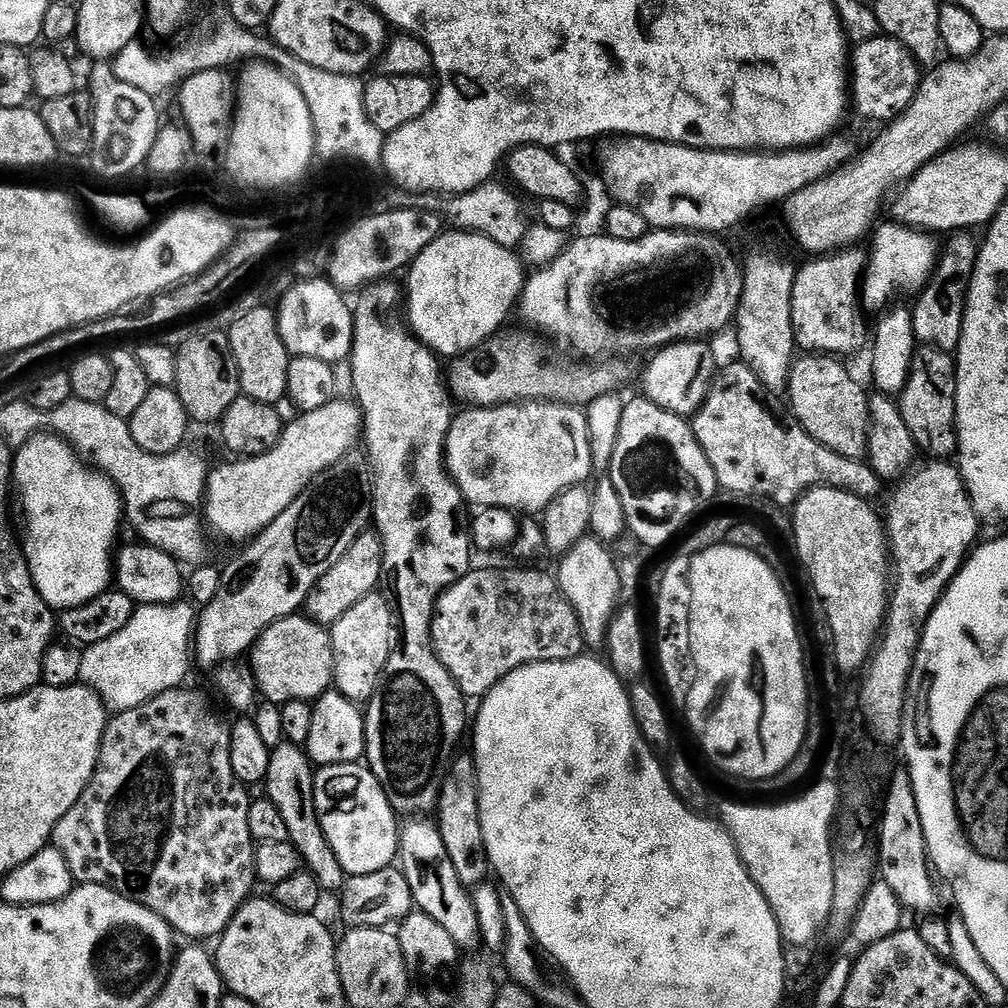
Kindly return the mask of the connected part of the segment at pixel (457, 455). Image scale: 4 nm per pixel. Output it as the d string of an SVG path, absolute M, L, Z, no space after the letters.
M525 400L515 404L497 404L494 408L481 408L479 406L468 406L455 415L452 426L449 429L444 454L448 465L448 475L456 481L460 488L460 493L464 495L465 501L469 505L477 504L477 509L506 508L515 510L517 513L530 512L526 514L540 514L548 507L558 494L562 494L571 488L579 488L589 483L588 479L593 479L590 446L590 430L588 429L587 414L583 407L575 404L558 404L555 402L545 402L542 400Z

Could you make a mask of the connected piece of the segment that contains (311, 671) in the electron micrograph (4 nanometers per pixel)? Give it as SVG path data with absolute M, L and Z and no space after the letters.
M293 614L272 623L257 637L251 656L257 691L275 706L292 700L310 702L333 687L336 667L329 629L303 615Z

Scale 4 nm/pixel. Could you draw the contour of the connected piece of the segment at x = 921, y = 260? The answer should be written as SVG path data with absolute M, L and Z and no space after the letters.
M881 223L875 229L876 237L875 232L871 237L872 253L869 251L866 256L866 271L862 277L862 304L865 309L887 309L896 300L896 292L919 293L936 270L938 247L929 233L910 228L906 224L887 223Z

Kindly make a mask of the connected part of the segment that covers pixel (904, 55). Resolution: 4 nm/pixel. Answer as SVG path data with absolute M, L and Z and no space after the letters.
M876 35L870 41L857 43L850 52L850 104L860 116L868 120L891 122L910 107L916 91L920 89L922 79L921 65L912 57L912 51L892 36Z

